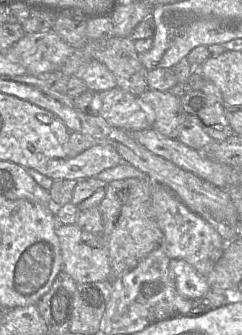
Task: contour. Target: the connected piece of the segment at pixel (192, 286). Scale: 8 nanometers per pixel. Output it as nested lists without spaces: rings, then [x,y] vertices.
[[[172,259],[170,269],[174,275],[176,289],[181,296],[196,300],[210,290],[207,277],[199,274],[186,261]]]

